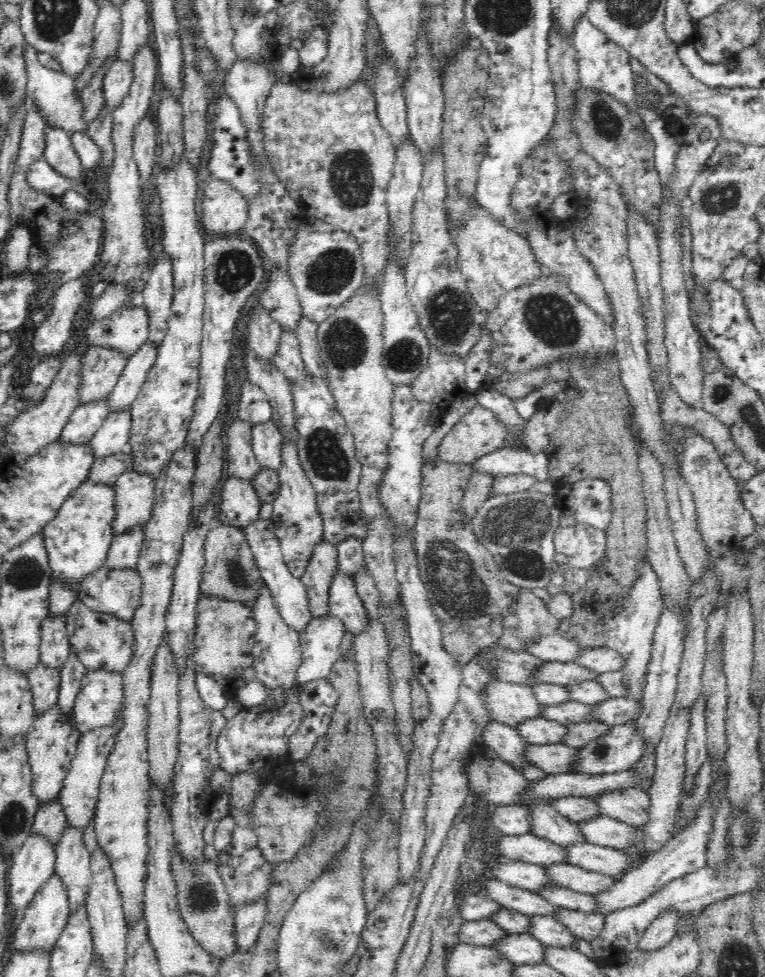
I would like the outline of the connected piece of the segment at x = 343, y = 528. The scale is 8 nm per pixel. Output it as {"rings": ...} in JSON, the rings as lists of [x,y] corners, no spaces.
{"rings":[[[357,490],[317,493],[318,512],[323,518],[324,540],[336,545],[349,536],[356,536],[363,542],[370,531],[364,518],[361,518],[360,497]]]}

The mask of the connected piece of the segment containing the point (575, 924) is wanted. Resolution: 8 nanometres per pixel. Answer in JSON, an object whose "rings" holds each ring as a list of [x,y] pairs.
{"rings":[[[562,908],[555,912],[554,917],[567,926],[578,939],[590,942],[603,931],[605,915]]]}

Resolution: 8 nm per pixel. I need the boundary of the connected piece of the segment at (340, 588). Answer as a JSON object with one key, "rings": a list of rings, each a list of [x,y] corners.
{"rings":[[[338,568],[329,588],[331,616],[337,617],[345,625],[345,631],[353,635],[368,630],[368,615],[362,599],[356,592],[352,577]]]}

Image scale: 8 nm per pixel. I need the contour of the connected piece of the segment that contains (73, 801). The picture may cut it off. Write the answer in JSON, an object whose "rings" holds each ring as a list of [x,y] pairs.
{"rings":[[[123,712],[118,716],[118,722],[104,728],[96,728],[90,732],[81,733],[78,740],[77,751],[71,768],[64,780],[63,787],[59,792],[59,801],[63,806],[66,815],[67,826],[85,830],[90,824],[90,820],[95,815],[95,806],[99,799],[99,786],[106,764],[108,764],[108,755],[112,752],[115,736],[123,725]]]}

